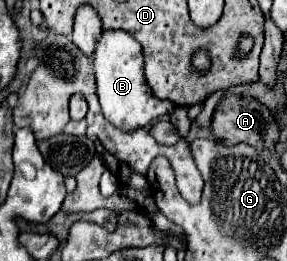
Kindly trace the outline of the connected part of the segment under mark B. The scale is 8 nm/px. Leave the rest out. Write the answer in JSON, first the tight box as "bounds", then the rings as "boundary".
{"bounds":[93,30,175,132],"boundary":[[[103,30],[101,40],[97,42],[97,50],[93,54],[93,68],[97,74],[97,96],[103,110],[103,116],[111,120],[123,132],[133,132],[149,126],[155,118],[173,114],[175,106],[167,100],[159,100],[147,88],[147,80],[143,74],[143,54],[137,40],[133,40],[123,30]]]}

